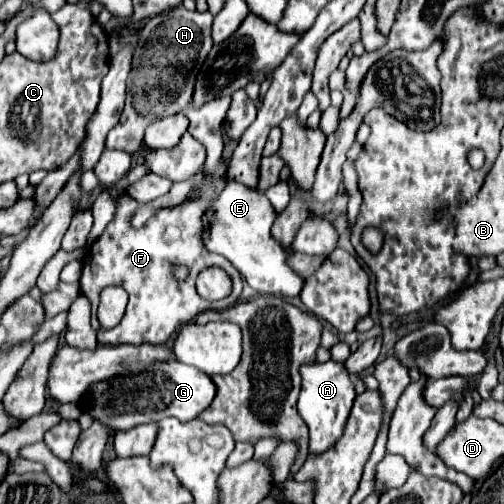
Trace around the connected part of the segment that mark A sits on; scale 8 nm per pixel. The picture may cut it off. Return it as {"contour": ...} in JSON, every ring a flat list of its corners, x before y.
{"contour":[[329,360,325,364,315,362,313,366,303,366,301,376,303,376,303,388,299,394,297,408,309,428,309,454,323,454,345,432,345,424,349,420,349,410,355,400,353,382,351,382,345,366,337,364,333,360]]}

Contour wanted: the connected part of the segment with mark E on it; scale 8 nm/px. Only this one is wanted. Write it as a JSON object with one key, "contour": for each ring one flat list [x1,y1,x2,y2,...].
{"contour":[[227,182,223,192,209,202,209,210,209,226,201,234,207,252,225,256,247,280,247,284,261,294,287,298,299,296,303,280,285,264,287,252,279,246,279,242,271,238,271,224,277,214,273,212,265,194,237,182]]}

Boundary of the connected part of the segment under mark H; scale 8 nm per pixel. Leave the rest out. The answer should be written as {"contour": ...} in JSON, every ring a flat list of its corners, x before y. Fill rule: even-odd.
{"contour":[[185,6,147,20,145,28,139,32,137,50,133,56,125,108,119,124,107,134,107,150,123,150,133,156,133,152,137,152,143,144,143,132,147,126,151,126,157,118,179,114,189,106,195,78,213,46,211,20,213,16,209,12,191,12]]}

